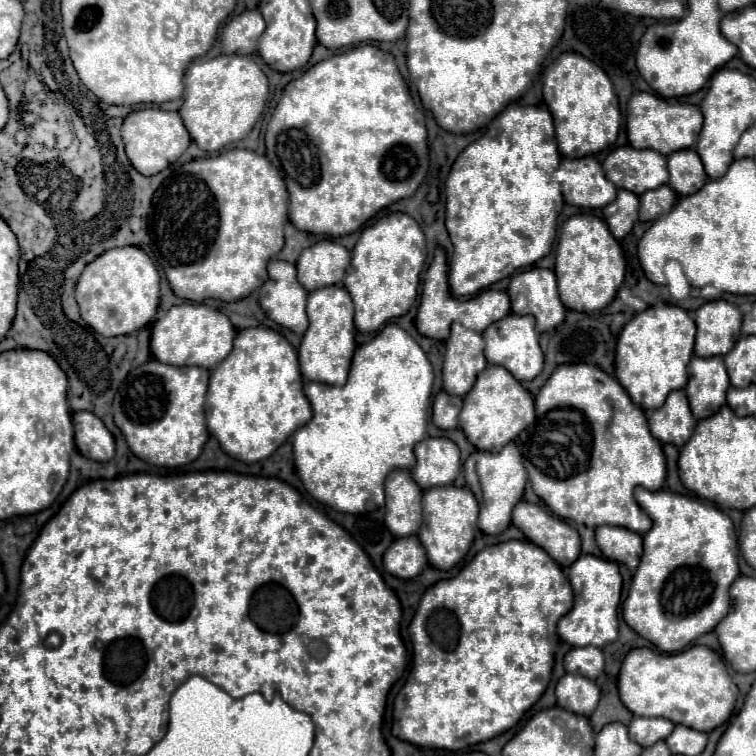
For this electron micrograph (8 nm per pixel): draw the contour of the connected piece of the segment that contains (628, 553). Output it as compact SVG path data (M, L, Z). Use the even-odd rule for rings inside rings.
M603 525L595 529L597 545L603 557L627 565L631 571L639 565L639 555L643 553L643 537L635 531Z

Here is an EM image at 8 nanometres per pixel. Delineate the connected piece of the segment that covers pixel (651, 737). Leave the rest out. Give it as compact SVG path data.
M633 717L629 725L629 735L635 743L641 747L651 747L651 743L657 743L661 739L667 739L673 731L673 723L663 717Z

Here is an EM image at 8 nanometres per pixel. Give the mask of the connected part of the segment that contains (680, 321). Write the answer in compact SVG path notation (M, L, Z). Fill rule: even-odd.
M657 305L637 313L617 339L615 377L641 409L655 409L675 389L687 385L687 363L693 357L695 321L677 305Z

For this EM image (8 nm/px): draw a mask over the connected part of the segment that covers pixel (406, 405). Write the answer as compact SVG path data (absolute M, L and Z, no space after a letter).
M387 325L369 343L357 347L351 359L347 383L343 387L307 383L305 395L313 407L313 419L293 435L295 469L305 489L317 501L343 513L375 511L383 507L383 481L387 473L393 469L411 469L415 465L413 447L425 439L431 389L433 367L415 339L399 325Z

